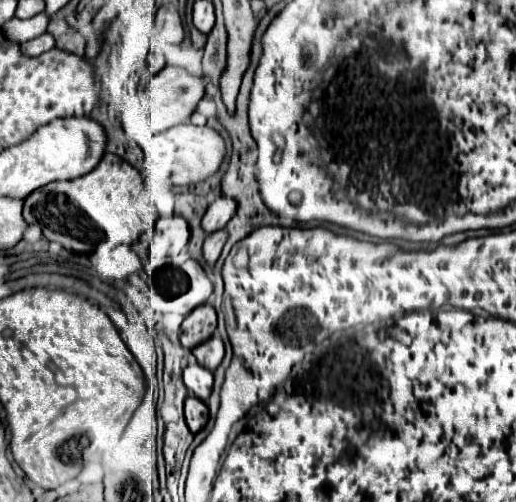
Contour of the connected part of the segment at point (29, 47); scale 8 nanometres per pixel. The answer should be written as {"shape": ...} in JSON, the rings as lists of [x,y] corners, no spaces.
{"shape":[[[46,32],[46,34],[42,34],[42,36],[38,36],[38,38],[22,44],[22,46],[24,46],[24,52],[28,56],[40,56],[42,52],[46,52],[46,50],[50,50],[54,46],[54,38]]]}

